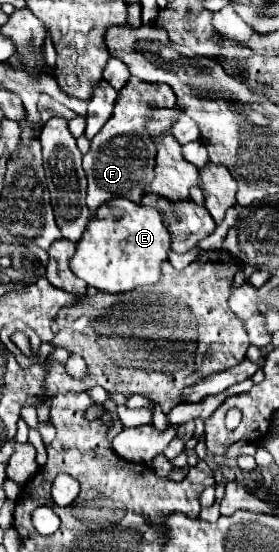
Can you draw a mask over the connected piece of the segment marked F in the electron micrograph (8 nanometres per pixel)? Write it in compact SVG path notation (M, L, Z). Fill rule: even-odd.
M134 76L129 78L124 89L118 93L112 117L92 139L92 147L82 159L82 167L88 179L88 209L92 213L90 217L94 217L98 205L104 205L114 197L126 197L134 203L140 203L146 185L154 179L156 145L146 129L148 113L175 105L175 94L166 83L145 82Z

